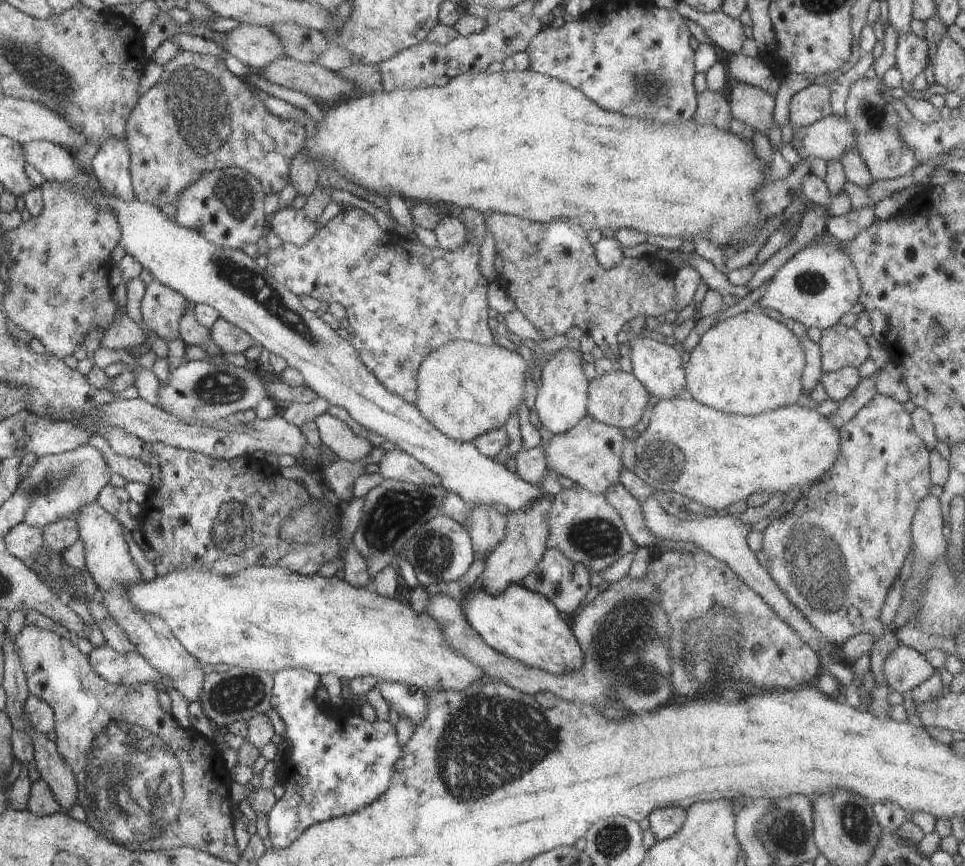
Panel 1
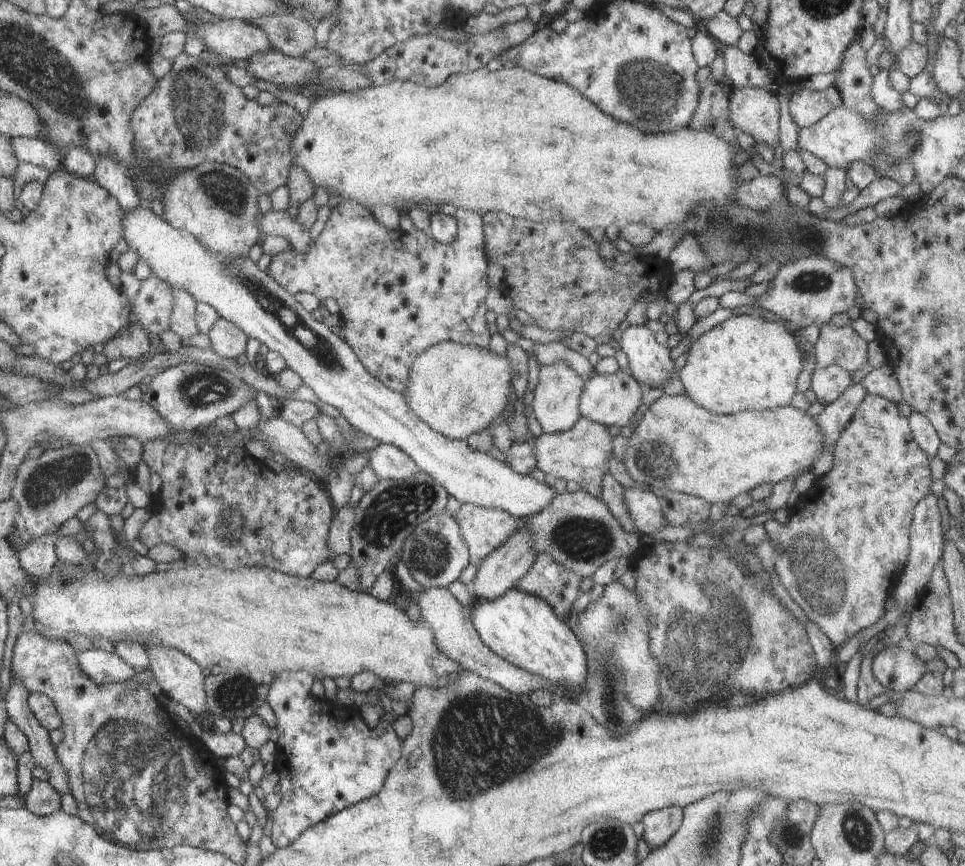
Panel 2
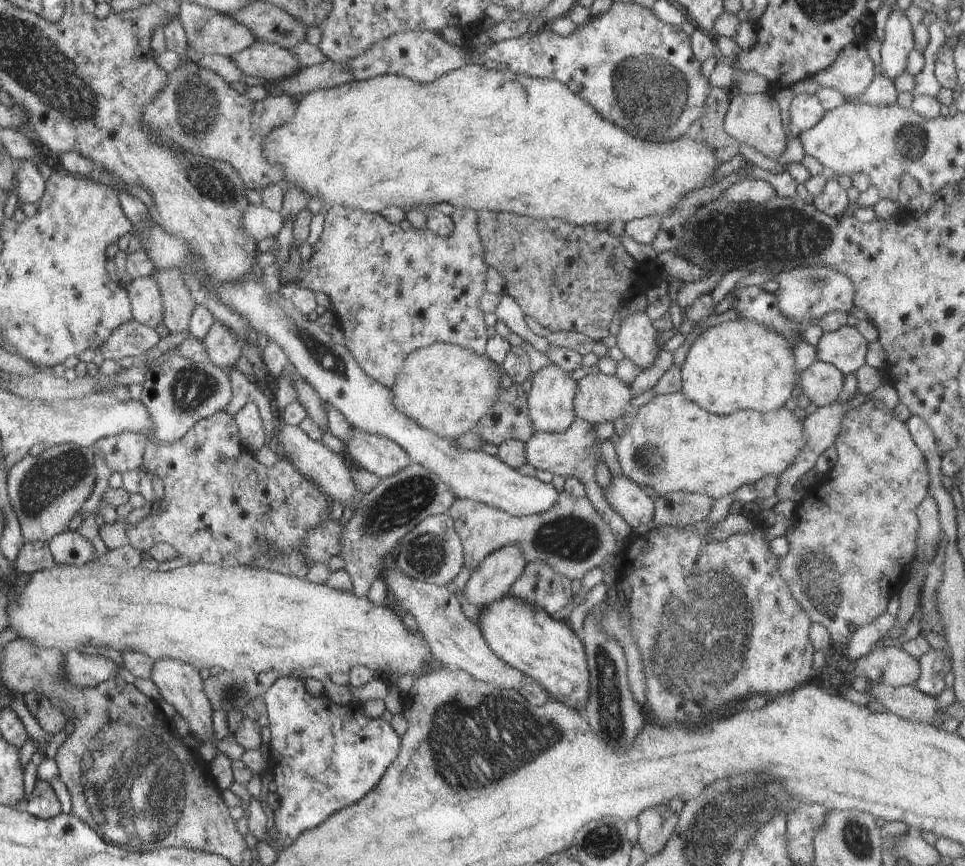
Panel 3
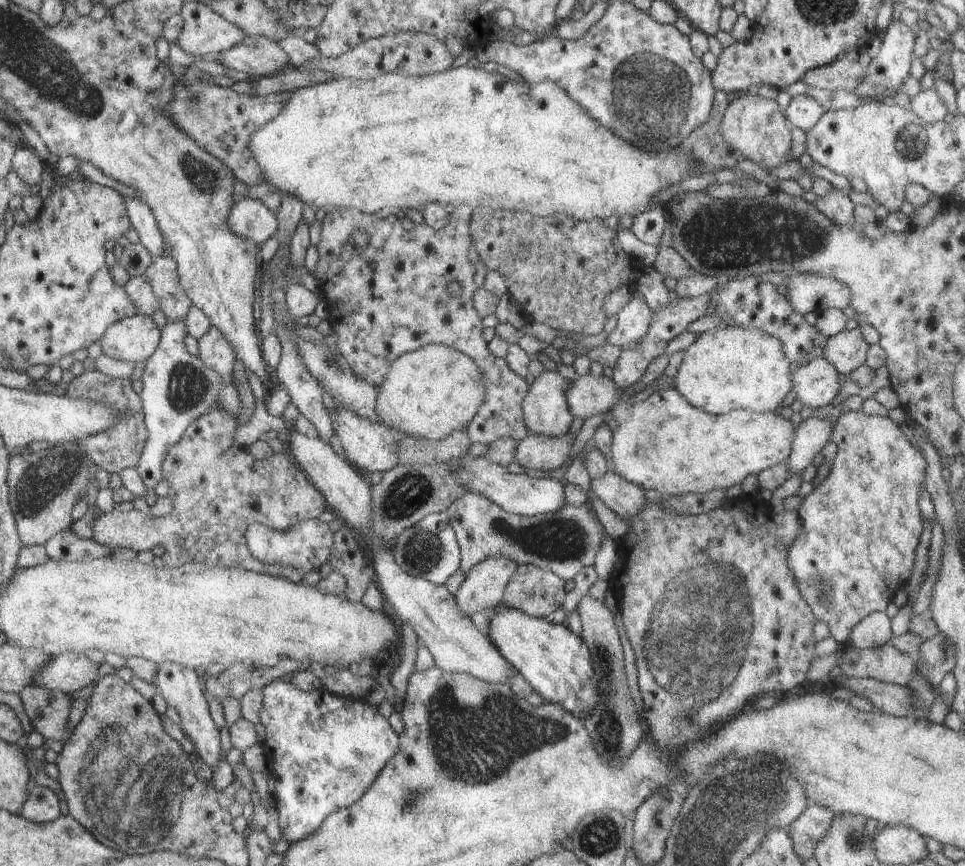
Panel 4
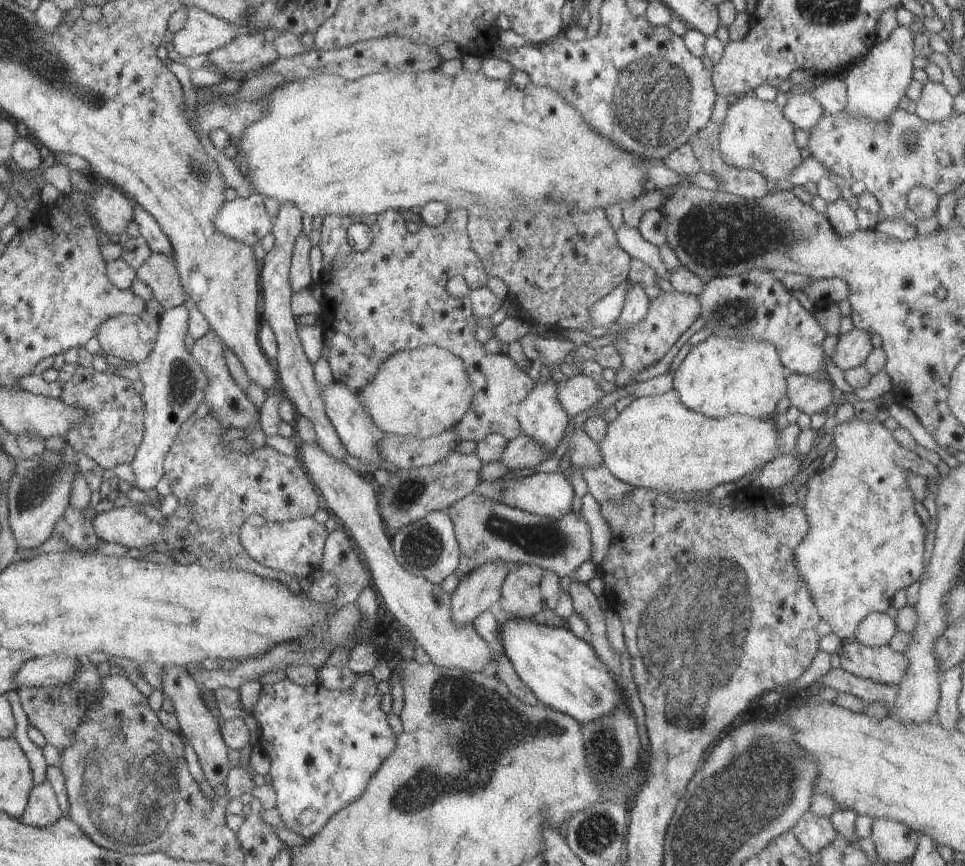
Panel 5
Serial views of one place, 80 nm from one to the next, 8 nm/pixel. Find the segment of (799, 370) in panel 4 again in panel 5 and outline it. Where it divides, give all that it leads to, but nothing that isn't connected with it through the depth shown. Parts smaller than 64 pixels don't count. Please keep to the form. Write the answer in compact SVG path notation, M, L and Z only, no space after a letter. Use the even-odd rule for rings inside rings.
M789 372L786 377L787 396L792 405L812 416L819 412L832 411L833 386L826 377L814 378L812 375Z

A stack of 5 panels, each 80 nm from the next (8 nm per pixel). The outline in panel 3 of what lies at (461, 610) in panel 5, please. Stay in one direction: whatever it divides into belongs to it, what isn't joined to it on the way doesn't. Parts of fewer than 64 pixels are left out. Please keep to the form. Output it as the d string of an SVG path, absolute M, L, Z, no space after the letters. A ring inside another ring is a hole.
M507 544L489 554L480 563L480 566L471 572L466 586L459 595L466 597L468 602L478 609L485 607L487 604L510 594L512 585L520 578L527 564L522 549L518 545Z

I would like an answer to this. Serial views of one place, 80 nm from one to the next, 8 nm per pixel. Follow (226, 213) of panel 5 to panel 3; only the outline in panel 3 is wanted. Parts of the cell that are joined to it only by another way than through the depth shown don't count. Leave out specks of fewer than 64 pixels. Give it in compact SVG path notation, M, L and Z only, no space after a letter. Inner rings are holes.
M249 204L245 208L243 220L241 221L243 229L257 243L271 236L276 237L283 226L283 222L282 214L267 209L263 204L261 206Z

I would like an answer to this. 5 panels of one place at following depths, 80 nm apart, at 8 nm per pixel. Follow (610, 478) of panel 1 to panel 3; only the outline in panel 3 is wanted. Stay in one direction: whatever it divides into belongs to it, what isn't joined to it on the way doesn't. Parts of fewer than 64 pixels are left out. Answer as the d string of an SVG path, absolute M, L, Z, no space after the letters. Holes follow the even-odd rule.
M576 417L568 430L561 433L545 433L542 431L534 431L532 438L525 443L525 455L527 463L534 466L538 470L546 470L556 476L563 476L565 479L576 477L584 484L587 492L587 497L590 502L593 502L595 509L605 518L606 524L610 526L613 533L624 541L635 533L631 526L619 515L614 512L614 509L608 504L606 497L603 495L603 490L600 488L595 477L597 466L603 462L601 457L600 443L596 442L596 426Z

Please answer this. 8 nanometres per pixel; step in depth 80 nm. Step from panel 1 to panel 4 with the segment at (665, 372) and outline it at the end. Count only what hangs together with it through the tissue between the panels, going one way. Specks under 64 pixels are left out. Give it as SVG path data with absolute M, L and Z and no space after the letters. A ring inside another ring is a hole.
M637 297L618 313L615 330L608 335L607 342L621 349L634 349L646 336L652 320L650 307Z

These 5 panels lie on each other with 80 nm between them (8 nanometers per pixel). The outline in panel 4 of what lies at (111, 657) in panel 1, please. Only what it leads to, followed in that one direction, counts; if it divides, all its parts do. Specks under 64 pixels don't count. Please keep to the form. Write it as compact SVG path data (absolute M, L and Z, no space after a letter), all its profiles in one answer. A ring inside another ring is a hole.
M63 652L49 660L33 677L35 684L51 691L60 691L70 696L88 684L96 684L100 678L98 668L102 664L91 661L85 654Z

